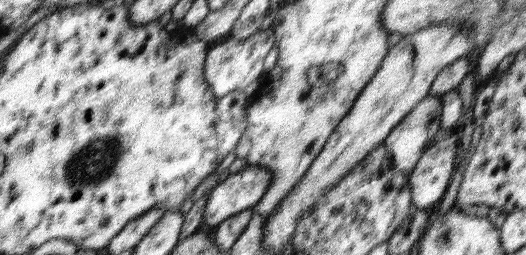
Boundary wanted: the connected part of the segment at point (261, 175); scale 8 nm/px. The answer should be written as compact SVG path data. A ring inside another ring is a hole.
M247 166L238 173L230 174L224 181L212 188L209 193L206 207L203 211L201 223L206 227L216 227L236 216L237 213L252 209L269 191L269 183L273 180L273 173L265 167Z

